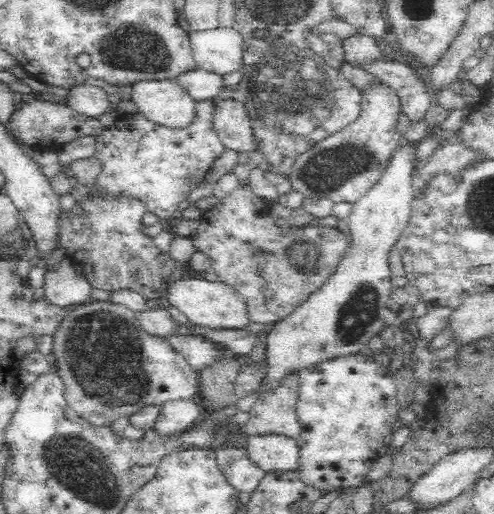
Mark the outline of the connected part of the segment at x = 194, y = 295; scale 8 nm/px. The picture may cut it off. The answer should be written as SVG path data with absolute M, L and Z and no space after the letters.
M194 274L191 279L166 280L163 299L170 306L178 308L188 320L210 328L242 328L247 323L245 302L241 296L220 281L208 281L202 275Z

